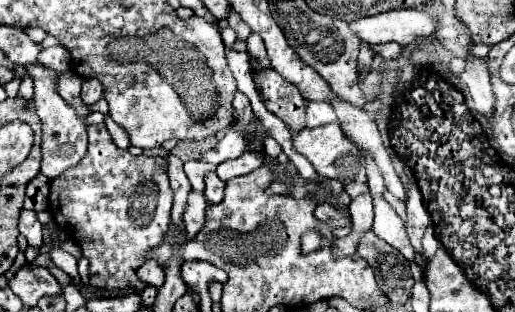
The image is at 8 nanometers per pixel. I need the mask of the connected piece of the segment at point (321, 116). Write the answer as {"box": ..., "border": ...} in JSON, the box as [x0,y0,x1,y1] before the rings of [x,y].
{"box":[306,102,336,128],"border":[[[308,102],[306,104],[306,126],[308,128],[316,128],[316,126],[324,126],[330,122],[336,122],[336,114],[332,110],[330,104],[316,104],[316,102]]]}

